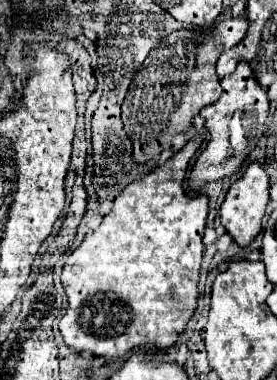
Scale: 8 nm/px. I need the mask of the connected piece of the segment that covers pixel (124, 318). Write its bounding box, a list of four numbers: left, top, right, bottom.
[60,135,208,363]

